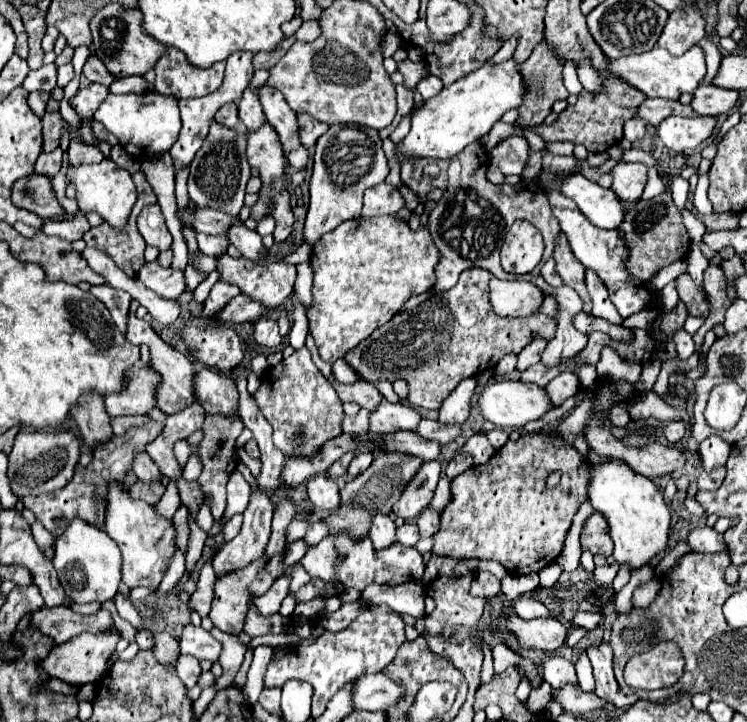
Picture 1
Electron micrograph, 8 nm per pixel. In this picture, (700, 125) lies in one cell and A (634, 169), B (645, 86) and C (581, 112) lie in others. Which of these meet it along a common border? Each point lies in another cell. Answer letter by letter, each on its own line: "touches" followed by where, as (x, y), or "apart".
A: apart
B: apart
C: apart

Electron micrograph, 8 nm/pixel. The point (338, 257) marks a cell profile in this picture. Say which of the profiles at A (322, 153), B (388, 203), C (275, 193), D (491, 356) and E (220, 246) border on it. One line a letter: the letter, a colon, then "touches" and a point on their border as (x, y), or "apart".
A: touches (336, 226)
B: touches (377, 216)
C: apart
D: touches (370, 335)
E: apart

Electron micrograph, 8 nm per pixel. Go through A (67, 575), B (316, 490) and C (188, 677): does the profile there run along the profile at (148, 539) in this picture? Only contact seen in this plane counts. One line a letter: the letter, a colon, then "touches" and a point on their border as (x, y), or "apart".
A: touches (118, 550)
B: apart
C: apart

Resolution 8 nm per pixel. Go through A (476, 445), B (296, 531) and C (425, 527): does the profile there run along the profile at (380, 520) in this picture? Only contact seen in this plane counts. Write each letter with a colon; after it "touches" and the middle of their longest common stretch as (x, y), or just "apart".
A: apart
B: apart
C: apart

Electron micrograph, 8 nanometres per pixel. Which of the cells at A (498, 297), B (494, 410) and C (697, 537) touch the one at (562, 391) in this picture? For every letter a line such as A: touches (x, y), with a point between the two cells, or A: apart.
A: apart
B: touches (548, 397)
C: apart

